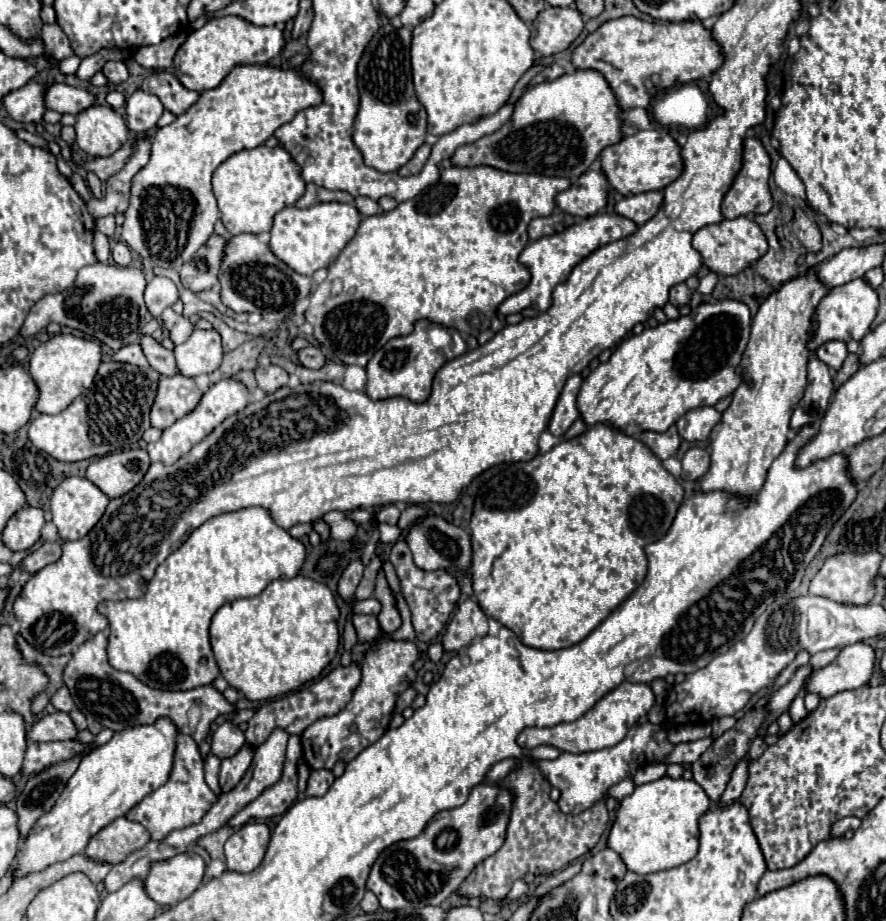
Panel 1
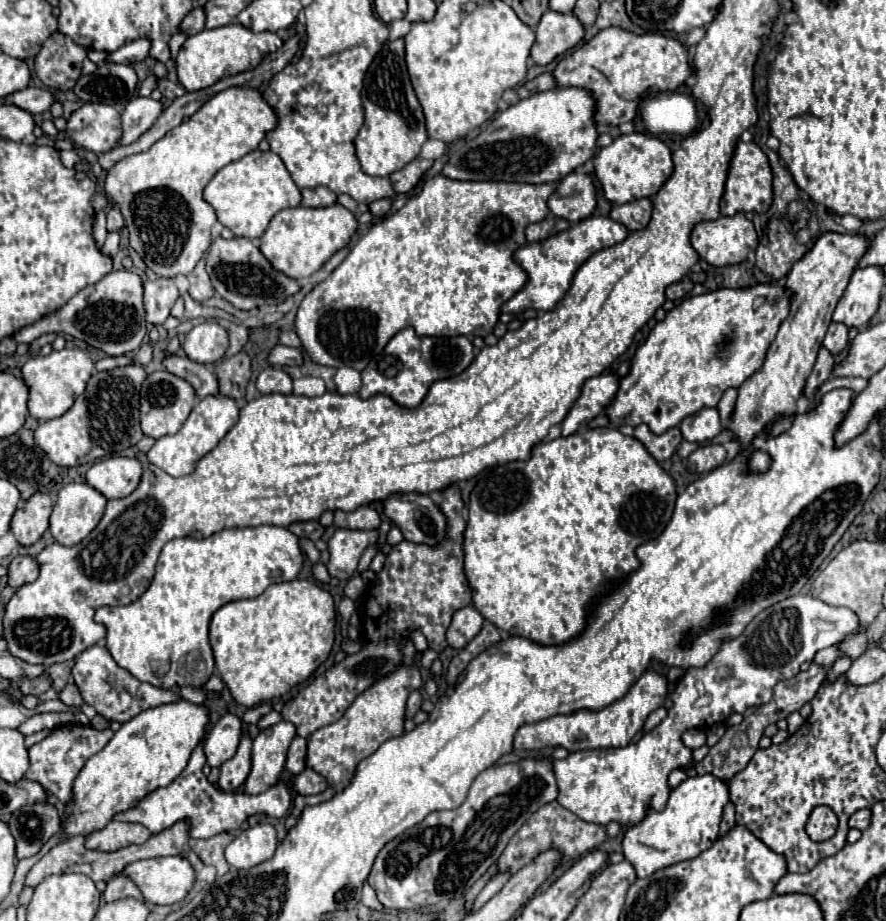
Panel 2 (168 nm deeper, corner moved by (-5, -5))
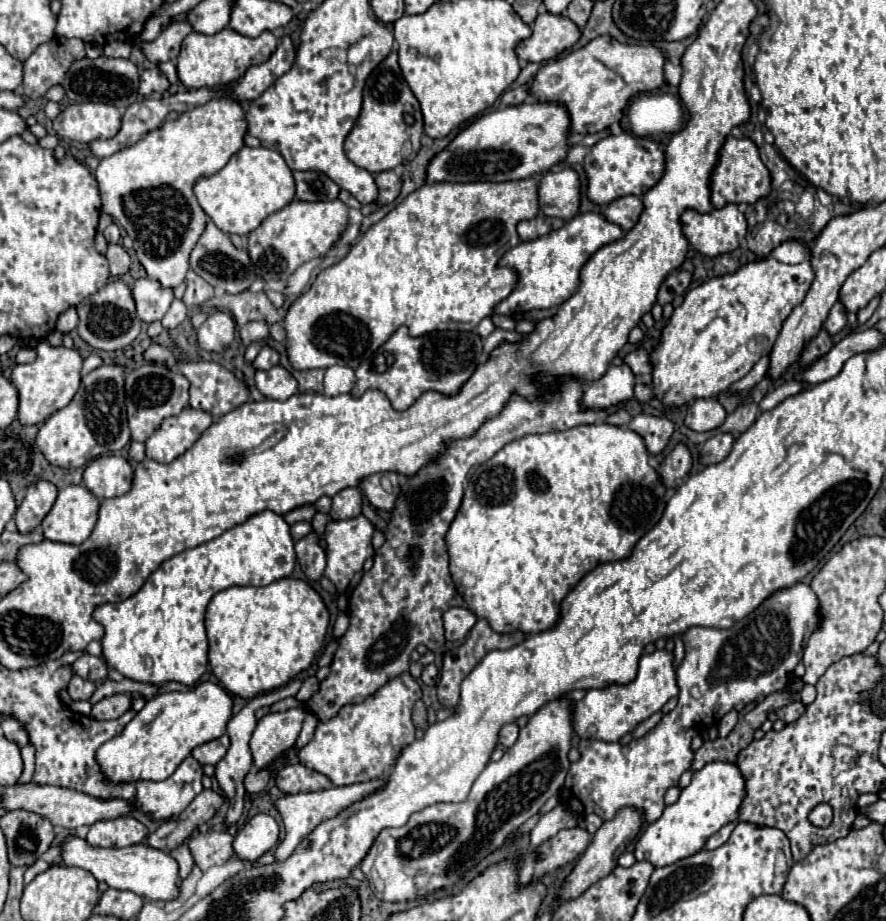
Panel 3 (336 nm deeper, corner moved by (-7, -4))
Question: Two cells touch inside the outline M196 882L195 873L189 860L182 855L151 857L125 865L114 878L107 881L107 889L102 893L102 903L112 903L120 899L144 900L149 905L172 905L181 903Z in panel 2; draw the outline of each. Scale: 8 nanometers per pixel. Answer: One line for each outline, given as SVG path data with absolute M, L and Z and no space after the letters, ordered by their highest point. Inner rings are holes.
M182 855L151 857L125 865L116 876L125 876L139 888L142 900L149 905L172 905L181 903L196 882L195 873L189 860Z
M114 876L107 881L106 887L102 893L102 903L112 903L126 898L142 900L139 888L125 876Z

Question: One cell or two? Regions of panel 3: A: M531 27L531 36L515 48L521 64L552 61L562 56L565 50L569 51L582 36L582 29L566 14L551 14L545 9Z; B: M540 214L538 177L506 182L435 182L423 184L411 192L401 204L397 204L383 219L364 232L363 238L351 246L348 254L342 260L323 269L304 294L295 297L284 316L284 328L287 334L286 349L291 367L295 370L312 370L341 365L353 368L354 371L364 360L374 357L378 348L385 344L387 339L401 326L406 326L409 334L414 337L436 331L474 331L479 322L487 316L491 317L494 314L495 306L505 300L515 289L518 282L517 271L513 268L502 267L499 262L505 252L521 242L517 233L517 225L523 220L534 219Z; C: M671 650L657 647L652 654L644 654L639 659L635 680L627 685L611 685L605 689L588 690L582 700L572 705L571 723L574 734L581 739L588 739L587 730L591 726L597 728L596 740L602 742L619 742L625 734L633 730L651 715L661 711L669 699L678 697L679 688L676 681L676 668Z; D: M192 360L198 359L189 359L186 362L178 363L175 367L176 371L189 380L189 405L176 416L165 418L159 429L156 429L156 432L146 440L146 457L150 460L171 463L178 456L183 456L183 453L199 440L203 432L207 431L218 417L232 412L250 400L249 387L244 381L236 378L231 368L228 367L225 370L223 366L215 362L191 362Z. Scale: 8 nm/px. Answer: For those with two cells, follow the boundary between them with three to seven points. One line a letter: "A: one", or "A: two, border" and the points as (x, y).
A: one
B: one
C: one
D: two, border (189, 405), (206, 410), (216, 418)

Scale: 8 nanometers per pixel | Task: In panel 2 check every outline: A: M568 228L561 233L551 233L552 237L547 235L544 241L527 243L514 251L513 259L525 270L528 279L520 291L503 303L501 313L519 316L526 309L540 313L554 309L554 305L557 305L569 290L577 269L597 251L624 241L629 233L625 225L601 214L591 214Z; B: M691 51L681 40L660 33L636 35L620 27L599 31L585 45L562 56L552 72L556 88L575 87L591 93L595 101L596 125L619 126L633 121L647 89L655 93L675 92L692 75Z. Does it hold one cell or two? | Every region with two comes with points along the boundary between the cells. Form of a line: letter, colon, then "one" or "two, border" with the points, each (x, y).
A: one
B: one

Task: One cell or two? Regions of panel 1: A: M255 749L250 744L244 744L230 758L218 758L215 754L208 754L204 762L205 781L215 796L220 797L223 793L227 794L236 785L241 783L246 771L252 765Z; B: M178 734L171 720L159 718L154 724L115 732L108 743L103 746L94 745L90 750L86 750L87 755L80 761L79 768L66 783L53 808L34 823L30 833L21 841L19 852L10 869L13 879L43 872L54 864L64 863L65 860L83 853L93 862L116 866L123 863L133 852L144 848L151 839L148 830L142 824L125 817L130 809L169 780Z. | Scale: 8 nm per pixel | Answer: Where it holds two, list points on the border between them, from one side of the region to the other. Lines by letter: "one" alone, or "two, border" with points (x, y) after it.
A: two, border (221, 759), (218, 785), (222, 793)
B: two, border (124, 817), (116, 817), (102, 827), (89, 840), (83, 852)

